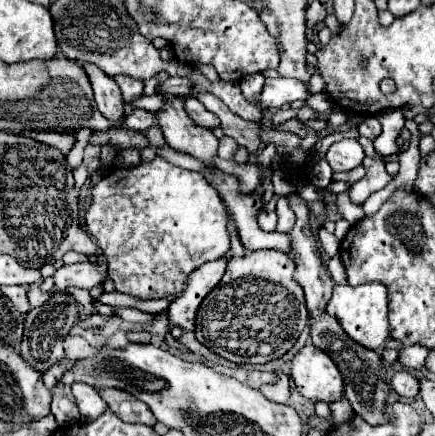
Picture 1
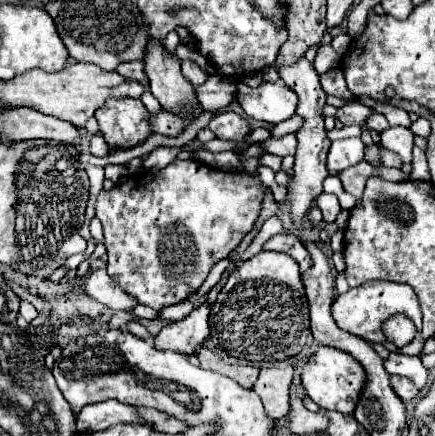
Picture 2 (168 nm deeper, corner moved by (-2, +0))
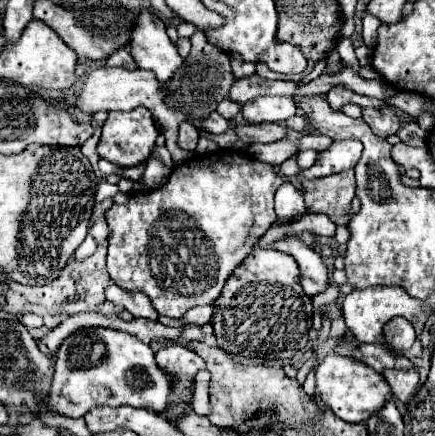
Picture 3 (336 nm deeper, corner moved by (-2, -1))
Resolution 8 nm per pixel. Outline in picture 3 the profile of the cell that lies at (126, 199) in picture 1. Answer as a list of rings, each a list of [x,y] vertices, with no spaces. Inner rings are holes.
[[[228,151],[228,157],[224,157],[224,153],[212,153],[194,159],[194,163],[186,161],[172,171],[166,185],[144,193],[132,193],[128,203],[112,203],[106,211],[104,217],[112,231],[108,239],[110,279],[120,289],[148,295],[160,315],[174,319],[180,319],[190,307],[216,301],[232,269],[242,263],[254,243],[276,221],[274,193],[282,183],[284,179],[272,165],[240,151]]]

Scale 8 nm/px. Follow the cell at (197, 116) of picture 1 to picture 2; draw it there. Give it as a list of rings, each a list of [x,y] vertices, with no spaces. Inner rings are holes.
[[[220,112],[220,114],[216,114],[210,120],[208,128],[216,134],[216,138],[220,138],[220,140],[234,140],[234,142],[244,140],[252,132],[248,120],[238,116],[238,114],[234,114],[234,112]]]

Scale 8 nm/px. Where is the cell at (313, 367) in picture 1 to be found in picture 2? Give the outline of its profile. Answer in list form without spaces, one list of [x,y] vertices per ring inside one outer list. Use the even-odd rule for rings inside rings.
[[[322,346],[304,366],[302,372],[302,386],[306,390],[306,394],[320,406],[326,410],[336,410],[342,414],[352,414],[356,404],[358,404],[358,396],[362,394],[362,384],[366,384],[366,372],[362,366],[358,366],[358,362],[342,352],[342,350],[334,350],[334,348],[326,348]]]

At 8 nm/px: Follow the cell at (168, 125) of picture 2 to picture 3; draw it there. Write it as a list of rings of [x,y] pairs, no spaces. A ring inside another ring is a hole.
[[[182,121],[180,129],[178,129],[178,145],[186,151],[194,151],[198,145],[198,131],[192,123]]]

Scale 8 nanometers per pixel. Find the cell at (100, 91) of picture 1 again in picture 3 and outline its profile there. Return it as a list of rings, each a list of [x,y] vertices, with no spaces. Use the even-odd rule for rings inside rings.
[[[136,107],[134,111],[110,111],[106,123],[102,125],[102,137],[98,143],[98,153],[102,159],[108,159],[110,163],[116,163],[120,167],[132,167],[142,161],[146,161],[156,145],[158,129],[154,125],[154,119],[150,113],[142,107]]]

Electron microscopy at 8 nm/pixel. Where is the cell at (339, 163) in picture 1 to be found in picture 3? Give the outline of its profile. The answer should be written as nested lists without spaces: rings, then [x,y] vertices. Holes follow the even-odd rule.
[[[334,141],[326,151],[322,151],[322,157],[310,167],[298,173],[298,181],[306,179],[318,179],[332,173],[342,173],[348,169],[354,169],[358,159],[362,155],[362,143],[360,141]]]

